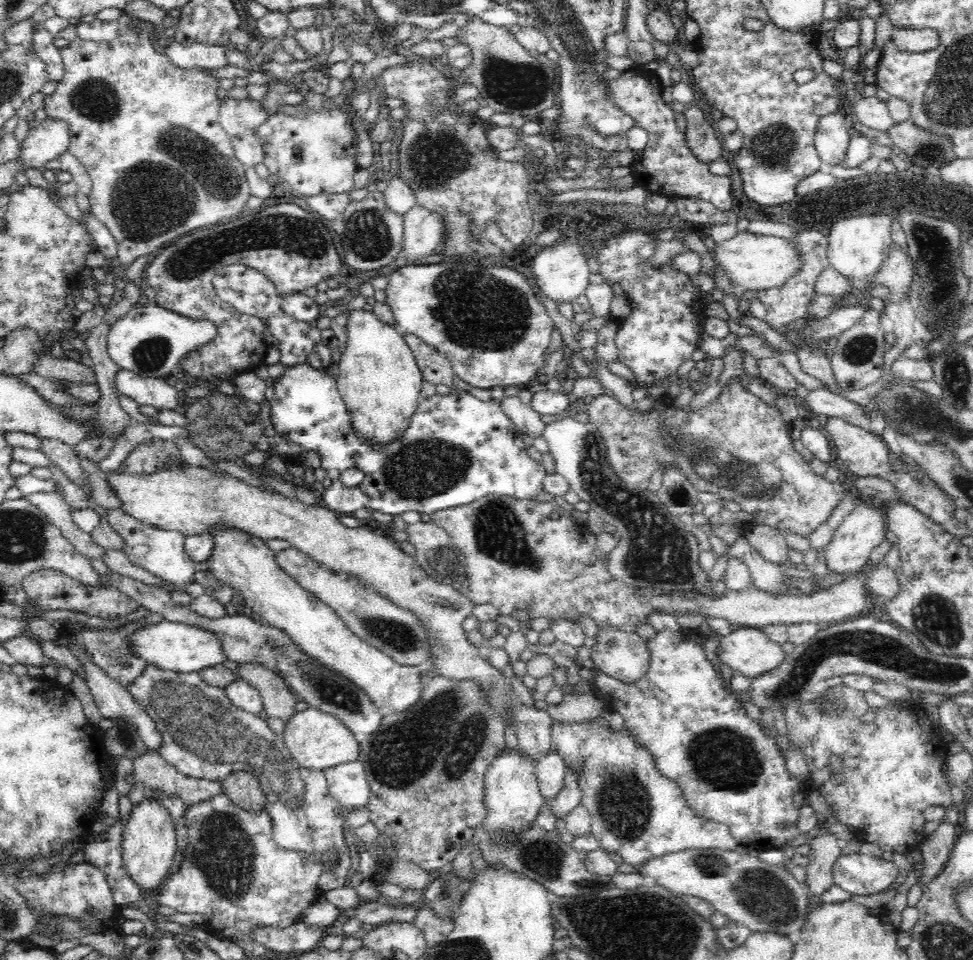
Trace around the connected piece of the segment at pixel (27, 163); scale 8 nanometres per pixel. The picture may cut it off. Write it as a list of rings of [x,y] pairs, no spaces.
[[[46,118],[36,128],[29,130],[20,146],[17,159],[24,166],[21,168],[42,168],[50,160],[56,160],[64,154],[70,144],[70,127],[63,120]]]

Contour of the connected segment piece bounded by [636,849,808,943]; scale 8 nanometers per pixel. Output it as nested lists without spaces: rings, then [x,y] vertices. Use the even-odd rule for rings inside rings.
[[[686,849],[640,865],[637,873],[656,879],[656,885],[676,896],[694,896],[709,902],[731,921],[742,922],[754,933],[780,933],[796,943],[804,924],[806,888],[779,865],[748,854],[722,849]]]

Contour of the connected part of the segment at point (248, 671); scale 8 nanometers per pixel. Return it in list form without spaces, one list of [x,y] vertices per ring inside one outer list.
[[[253,662],[239,664],[237,674],[238,679],[246,680],[261,693],[264,710],[270,718],[280,718],[286,723],[298,711],[298,698],[286,685],[282,676]]]

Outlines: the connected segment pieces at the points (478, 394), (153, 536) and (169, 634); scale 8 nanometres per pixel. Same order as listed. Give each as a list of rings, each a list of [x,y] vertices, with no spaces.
[[[404,333],[403,336],[406,337],[408,347],[418,362],[423,380],[435,385],[446,384],[446,386],[449,386],[452,390],[468,391],[476,398],[484,399],[488,402],[493,400],[490,395],[490,389],[479,389],[470,386],[466,381],[460,380],[460,378],[454,374],[450,361],[438,352],[438,350],[426,345],[425,342],[418,337],[407,335],[406,333]]]
[[[105,509],[109,525],[116,530],[126,543],[123,552],[130,563],[144,568],[150,575],[160,578],[164,583],[172,585],[176,591],[180,591],[188,584],[195,582],[194,562],[188,557],[185,550],[186,535],[176,530],[164,530],[162,527],[150,526],[132,518],[120,509]]]
[[[162,620],[158,624],[136,630],[129,636],[129,641],[132,652],[144,659],[148,665],[159,666],[162,670],[176,673],[199,672],[226,660],[222,637],[216,636],[215,632],[210,632],[207,628],[194,627],[186,623]]]

